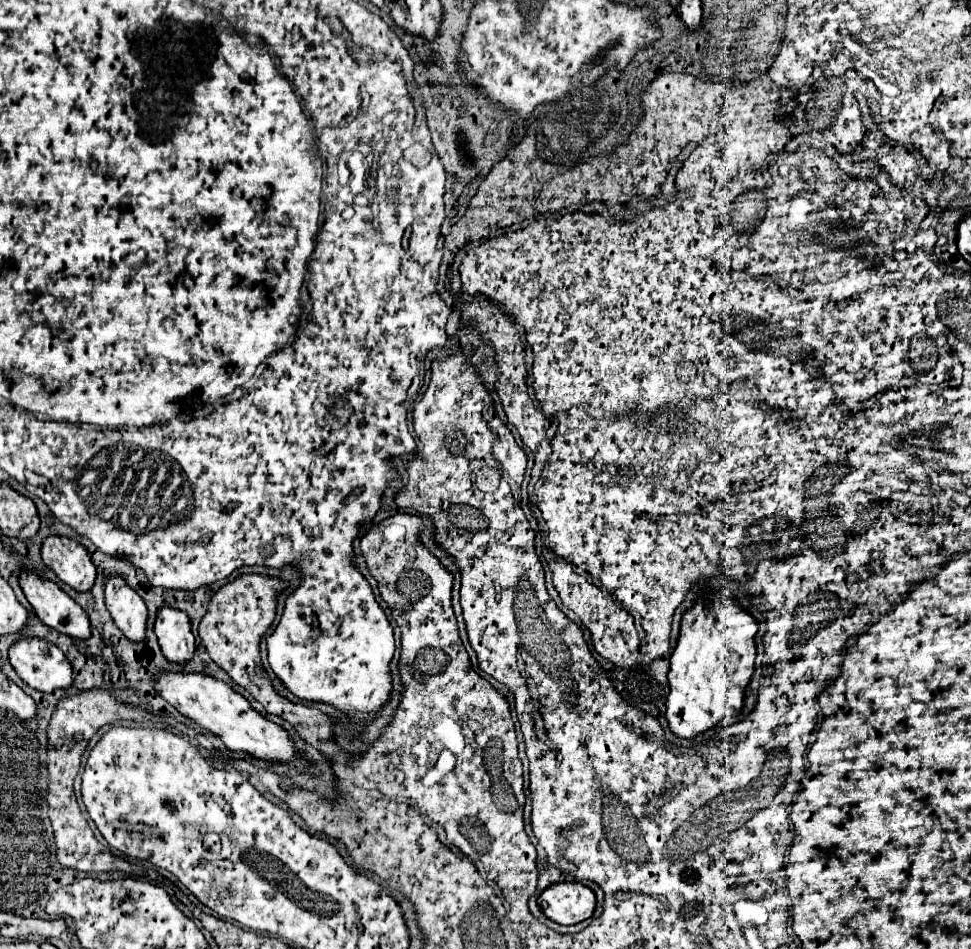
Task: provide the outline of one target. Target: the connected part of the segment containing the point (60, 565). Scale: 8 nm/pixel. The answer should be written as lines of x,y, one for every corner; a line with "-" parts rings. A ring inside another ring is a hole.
51,536
43,542
43,562
57,574
61,582
77,592
89,592
95,584
97,572
89,552
69,538

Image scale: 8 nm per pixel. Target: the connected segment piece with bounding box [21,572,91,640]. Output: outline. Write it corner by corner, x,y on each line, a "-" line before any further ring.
23,572
21,586
27,600
35,608
35,616
43,624
75,640
91,638
91,626
85,610
57,584
39,578
35,572

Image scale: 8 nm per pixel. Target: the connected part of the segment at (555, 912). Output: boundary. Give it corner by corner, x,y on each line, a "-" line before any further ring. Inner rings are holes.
559,882
539,896
541,910
557,924
577,924
593,916
595,892
579,882

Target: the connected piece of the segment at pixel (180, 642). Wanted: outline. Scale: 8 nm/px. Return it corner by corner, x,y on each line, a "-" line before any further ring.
161,608
155,620
155,634
163,656
169,662
185,664
195,654
195,638
185,612
175,608

